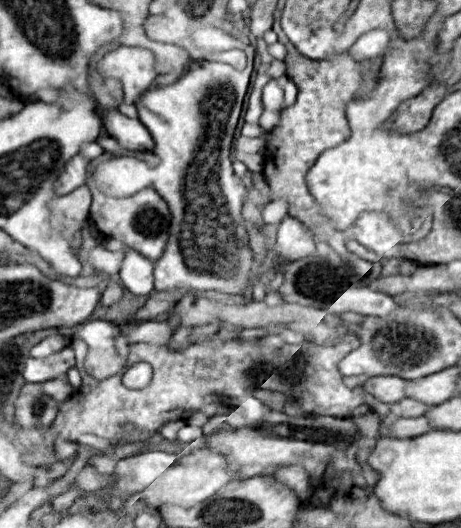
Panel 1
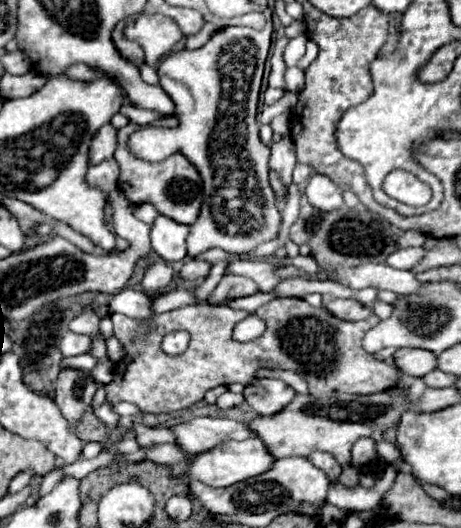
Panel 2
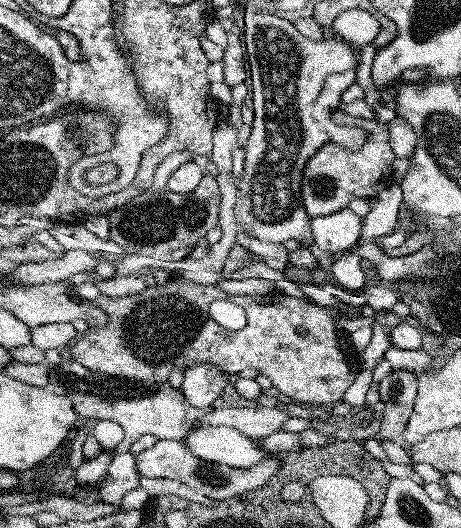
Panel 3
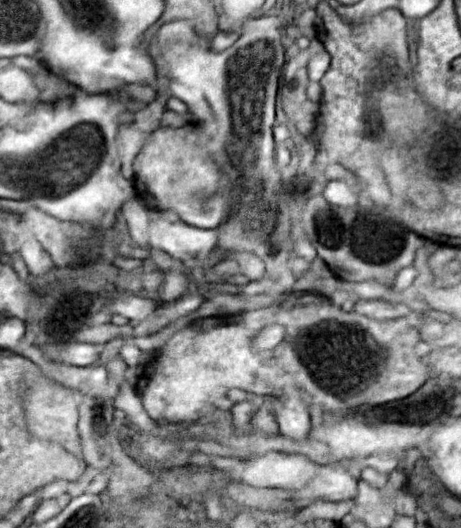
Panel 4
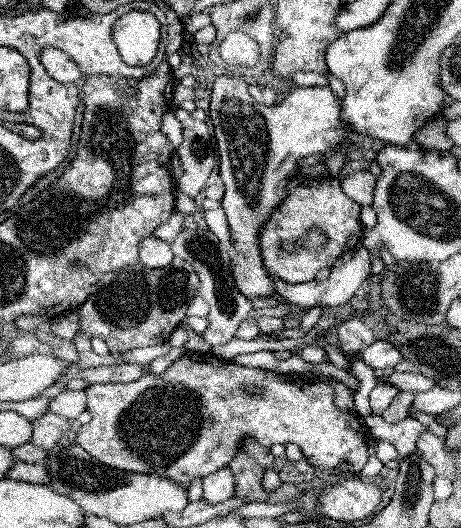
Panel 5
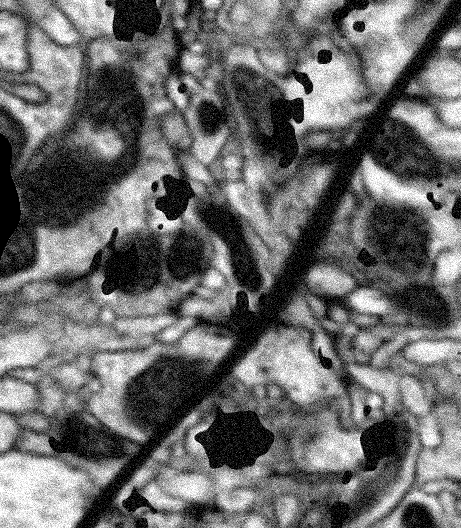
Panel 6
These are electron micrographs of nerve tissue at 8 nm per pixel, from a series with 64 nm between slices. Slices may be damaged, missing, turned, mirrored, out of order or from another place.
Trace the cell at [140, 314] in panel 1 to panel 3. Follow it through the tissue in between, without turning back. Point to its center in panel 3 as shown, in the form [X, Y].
[301, 258]

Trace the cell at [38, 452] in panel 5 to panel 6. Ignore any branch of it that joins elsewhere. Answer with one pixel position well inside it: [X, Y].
[33, 420]

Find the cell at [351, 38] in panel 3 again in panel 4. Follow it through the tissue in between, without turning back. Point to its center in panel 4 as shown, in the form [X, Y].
[178, 31]

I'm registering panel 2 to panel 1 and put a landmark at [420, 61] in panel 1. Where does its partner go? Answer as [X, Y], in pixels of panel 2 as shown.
[439, 12]

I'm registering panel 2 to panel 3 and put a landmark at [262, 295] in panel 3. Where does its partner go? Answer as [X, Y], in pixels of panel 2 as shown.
[217, 308]

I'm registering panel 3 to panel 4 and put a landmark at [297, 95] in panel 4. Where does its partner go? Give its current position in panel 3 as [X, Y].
[231, 78]

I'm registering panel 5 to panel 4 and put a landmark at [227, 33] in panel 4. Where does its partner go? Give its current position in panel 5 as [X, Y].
[262, 90]

